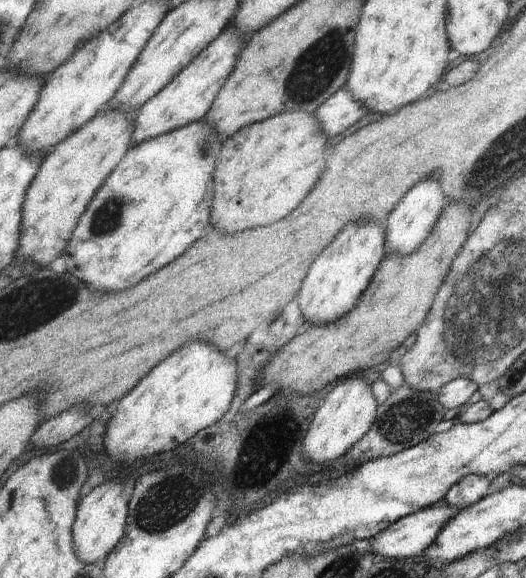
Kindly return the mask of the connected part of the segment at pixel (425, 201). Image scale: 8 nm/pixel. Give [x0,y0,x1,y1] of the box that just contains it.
[384,176,446,256]

